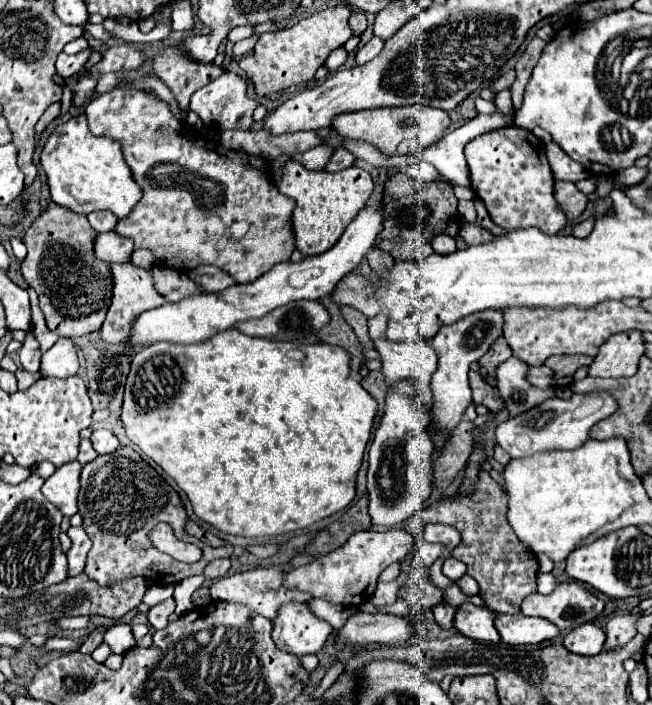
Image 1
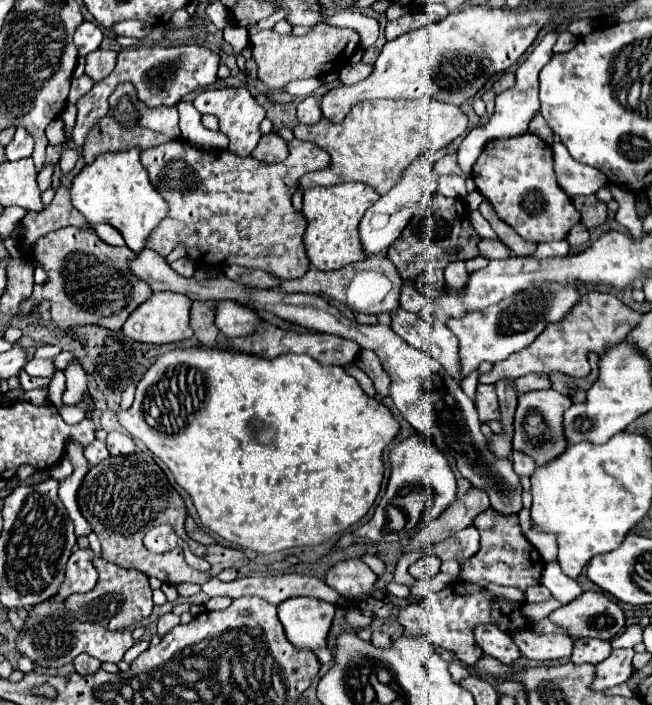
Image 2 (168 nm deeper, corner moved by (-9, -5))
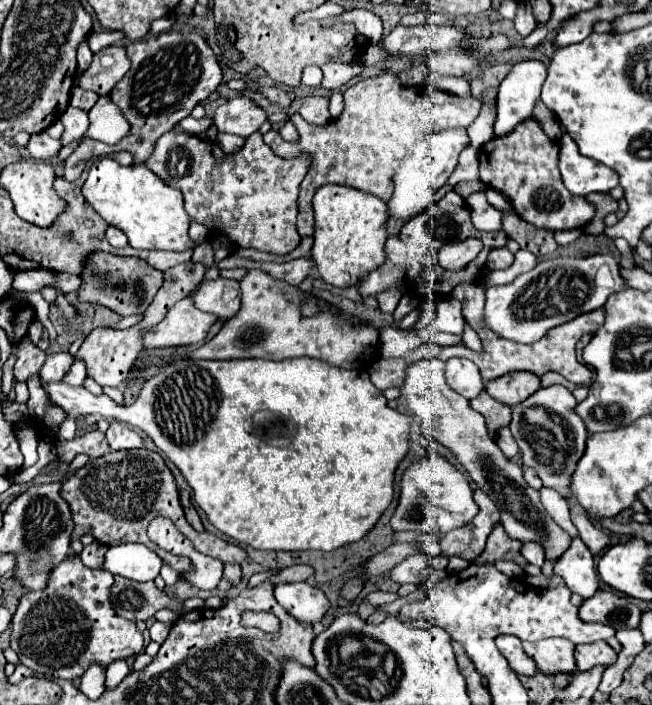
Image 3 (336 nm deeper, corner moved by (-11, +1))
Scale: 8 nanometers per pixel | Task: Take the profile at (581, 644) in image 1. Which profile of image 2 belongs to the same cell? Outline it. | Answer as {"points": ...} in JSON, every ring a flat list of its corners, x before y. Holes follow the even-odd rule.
{"points":[[575,640,571,662,575,664,599,664,611,654,611,642,609,640]]}

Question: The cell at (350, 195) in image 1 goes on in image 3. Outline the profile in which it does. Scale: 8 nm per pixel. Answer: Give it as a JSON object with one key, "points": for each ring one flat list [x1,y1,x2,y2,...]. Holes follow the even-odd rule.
{"points":[[323,186,317,190,313,198,315,208,315,236,313,236,313,250,311,256,315,260,315,266,319,270,319,276,337,288,349,288,359,286,359,280,367,276,369,272,377,270,385,264,385,242,387,242,387,222,389,222,389,210,383,200,375,198,373,194,363,194,361,190,349,188,349,186]]}

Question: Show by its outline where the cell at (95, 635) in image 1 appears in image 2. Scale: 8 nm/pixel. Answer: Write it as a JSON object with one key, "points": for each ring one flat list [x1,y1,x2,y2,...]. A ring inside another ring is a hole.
{"points":[[81,654,81,656,77,656,73,664,75,664,75,670,77,670,79,674,93,674,93,672,97,672,99,666,101,666,101,662,99,662,97,658,89,656,89,654]]}

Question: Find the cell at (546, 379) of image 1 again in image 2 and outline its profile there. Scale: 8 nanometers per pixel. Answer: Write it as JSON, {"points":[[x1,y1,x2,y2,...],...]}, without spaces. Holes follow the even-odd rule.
{"points":[[527,374,515,380,515,388,519,394,529,390,545,390,545,388,551,388,551,380,547,374]]}

